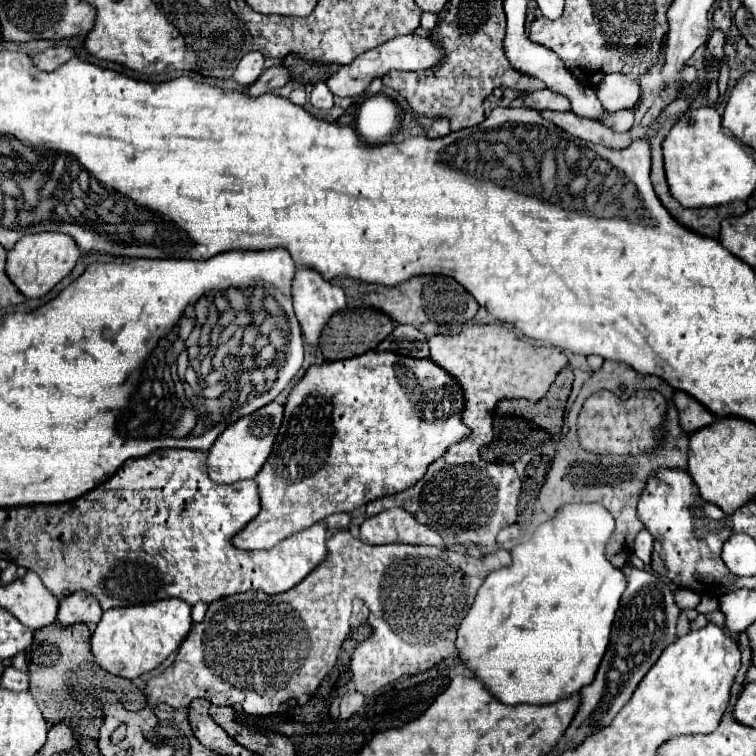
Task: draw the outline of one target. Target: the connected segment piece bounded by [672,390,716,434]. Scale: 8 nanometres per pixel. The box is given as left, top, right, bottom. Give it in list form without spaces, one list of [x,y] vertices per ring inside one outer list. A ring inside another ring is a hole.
[[[674,392],[674,404],[678,408],[678,418],[680,418],[680,426],[684,428],[684,432],[692,434],[694,430],[706,426],[706,424],[712,424],[714,422],[714,414],[708,412],[706,406],[702,406],[696,398],[692,398],[690,394],[686,392]]]

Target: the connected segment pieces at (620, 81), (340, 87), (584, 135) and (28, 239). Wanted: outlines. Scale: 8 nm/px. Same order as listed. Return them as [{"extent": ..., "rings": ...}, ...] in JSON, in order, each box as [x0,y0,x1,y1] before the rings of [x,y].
[{"extent":[594,76,640,112],"rings":[[[606,76],[594,92],[608,112],[616,112],[636,106],[640,96],[640,82],[626,80],[626,76]]]},{"extent":[326,34,442,96],"rings":[[[408,34],[408,36],[398,36],[392,38],[388,42],[384,42],[382,46],[368,50],[364,54],[360,54],[352,64],[348,66],[340,66],[336,74],[332,74],[326,80],[326,86],[330,88],[330,92],[334,96],[360,96],[368,90],[370,82],[378,76],[384,76],[390,70],[424,70],[424,68],[432,68],[434,64],[442,62],[442,48],[438,48],[430,38],[420,38],[416,34]]]},{"extent":[540,110,632,148],"rings":[[[542,110],[540,114],[546,120],[550,120],[552,124],[556,124],[558,128],[572,134],[574,138],[582,138],[582,140],[588,140],[588,142],[606,144],[606,146],[612,146],[612,148],[626,148],[626,146],[630,146],[630,140],[632,140],[628,132],[616,134],[616,132],[612,132],[608,128],[602,128],[602,124],[598,124],[596,120],[576,116],[572,110],[570,112]]]},{"extent":[6,232,80,298],"rings":[[[40,232],[22,236],[6,258],[6,274],[26,298],[42,298],[48,294],[64,276],[68,276],[80,258],[80,250],[74,240],[60,232]]]}]

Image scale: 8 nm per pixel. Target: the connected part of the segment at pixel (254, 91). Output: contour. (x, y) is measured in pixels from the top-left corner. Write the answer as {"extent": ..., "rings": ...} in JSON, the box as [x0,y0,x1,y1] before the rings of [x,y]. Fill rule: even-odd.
{"extent":[242,66,290,98],"rings":[[[272,66],[272,68],[268,68],[268,70],[264,70],[262,76],[260,76],[254,84],[246,86],[246,88],[242,90],[242,94],[254,98],[254,96],[266,94],[266,92],[272,92],[272,90],[284,86],[288,80],[290,80],[290,76],[288,76],[288,70],[286,70],[284,66]]]}

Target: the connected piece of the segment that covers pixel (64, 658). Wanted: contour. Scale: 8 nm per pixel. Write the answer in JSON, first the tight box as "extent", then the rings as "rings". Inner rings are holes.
{"extent":[26,622,146,738],"rings":[[[58,622],[44,626],[34,632],[34,644],[26,652],[28,656],[28,672],[30,672],[30,694],[38,702],[44,718],[50,724],[56,722],[68,722],[74,732],[78,732],[84,738],[98,738],[98,728],[102,724],[102,710],[98,702],[88,696],[86,686],[104,686],[108,690],[114,690],[124,706],[128,710],[140,710],[146,704],[146,698],[142,690],[138,690],[130,680],[118,678],[102,670],[94,654],[90,650],[90,630],[86,624],[72,624],[72,626],[62,626]],[[76,688],[76,696],[70,690]]]}

